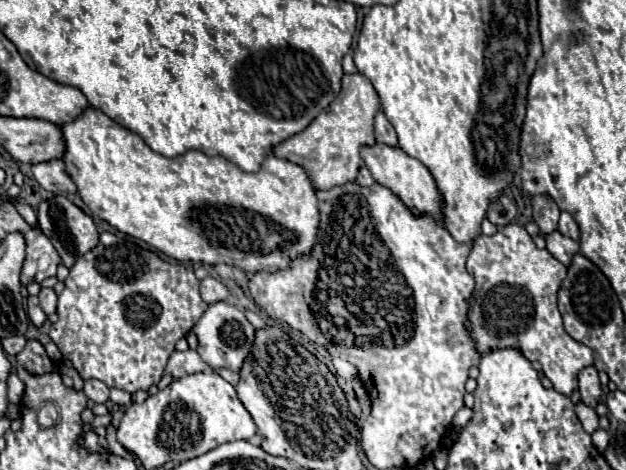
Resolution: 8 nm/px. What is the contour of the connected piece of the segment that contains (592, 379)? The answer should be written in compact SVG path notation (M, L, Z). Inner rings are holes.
M587 366L579 372L579 394L581 402L595 408L601 396L601 386L599 386L599 376L593 366Z

